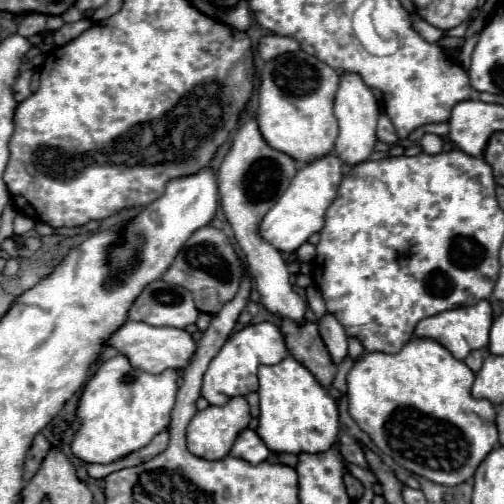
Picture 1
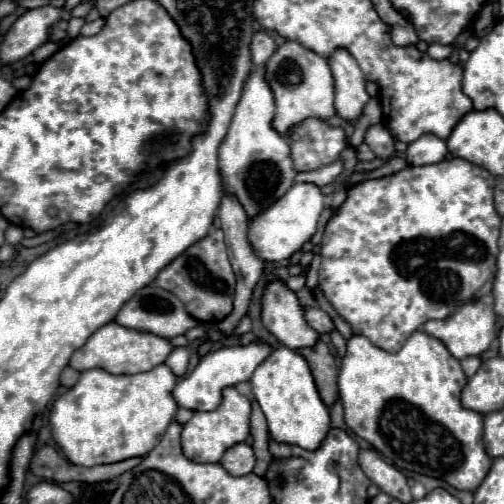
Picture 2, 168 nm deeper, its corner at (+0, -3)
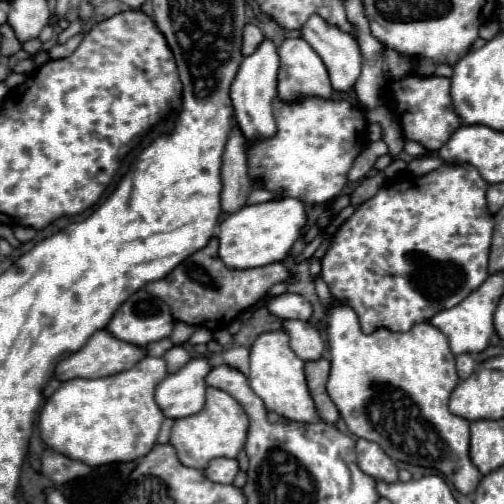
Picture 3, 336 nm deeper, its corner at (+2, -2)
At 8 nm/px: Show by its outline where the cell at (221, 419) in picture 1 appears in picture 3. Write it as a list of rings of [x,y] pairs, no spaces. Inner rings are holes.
[[[207,387],[207,403],[203,411],[177,419],[171,429],[171,445],[183,465],[205,469],[215,457],[237,457],[247,439],[247,415],[243,407],[225,391]]]

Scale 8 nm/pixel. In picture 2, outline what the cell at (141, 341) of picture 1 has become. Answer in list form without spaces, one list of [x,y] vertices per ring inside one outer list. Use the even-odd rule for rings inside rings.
[[[109,322],[103,328],[99,328],[87,340],[87,344],[71,356],[69,366],[79,370],[79,372],[101,368],[109,374],[139,374],[139,372],[147,372],[147,370],[163,364],[171,350],[173,350],[173,346],[165,338],[145,334],[145,332],[137,332],[137,330],[129,330],[129,328],[119,326],[117,322]]]

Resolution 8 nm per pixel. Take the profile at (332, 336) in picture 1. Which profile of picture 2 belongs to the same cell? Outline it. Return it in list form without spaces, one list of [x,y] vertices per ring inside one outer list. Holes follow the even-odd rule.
[[[303,306],[303,314],[305,314],[305,320],[311,328],[315,328],[319,334],[323,332],[331,332],[335,326],[333,326],[333,320],[329,318],[327,312],[323,312],[321,308],[317,306]]]

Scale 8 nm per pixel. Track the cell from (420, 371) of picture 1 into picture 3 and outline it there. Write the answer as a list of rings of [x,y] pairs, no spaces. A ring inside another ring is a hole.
[[[339,301],[333,303],[325,317],[329,331],[329,361],[331,375],[327,381],[327,393],[337,405],[347,429],[367,441],[377,443],[393,461],[409,465],[421,465],[435,469],[463,495],[471,495],[481,481],[481,473],[469,457],[471,423],[449,411],[449,395],[455,389],[459,377],[455,371],[455,355],[449,349],[447,337],[431,327],[431,323],[419,323],[407,333],[391,333],[379,329],[365,335],[359,327],[355,311]]]

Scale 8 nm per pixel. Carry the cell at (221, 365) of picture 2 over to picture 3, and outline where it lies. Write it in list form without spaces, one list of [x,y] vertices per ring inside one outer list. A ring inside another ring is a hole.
[[[205,357],[191,359],[183,369],[167,375],[167,379],[157,385],[155,401],[165,417],[181,419],[199,413],[205,407],[205,377],[211,369],[213,365]]]

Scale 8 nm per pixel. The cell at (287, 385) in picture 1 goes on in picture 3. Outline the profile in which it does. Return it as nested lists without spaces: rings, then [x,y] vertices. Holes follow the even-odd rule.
[[[285,331],[275,333],[263,333],[257,337],[257,341],[251,347],[251,373],[249,373],[249,385],[251,389],[263,399],[267,411],[273,411],[281,415],[285,421],[297,421],[301,425],[313,423],[317,417],[315,403],[307,391],[307,381],[303,373],[305,361],[299,359],[291,347],[289,337]]]

